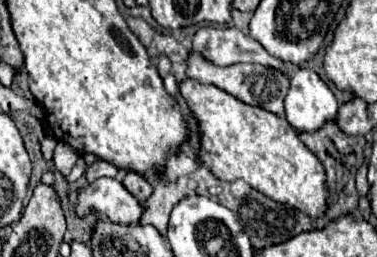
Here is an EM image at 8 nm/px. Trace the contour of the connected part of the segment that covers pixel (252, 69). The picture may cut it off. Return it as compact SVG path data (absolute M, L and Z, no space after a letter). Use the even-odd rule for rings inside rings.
M191 53L187 59L187 77L195 79L199 83L211 83L219 89L227 91L229 95L237 97L239 101L252 106L269 109L270 112L280 116L284 114L284 99L289 90L289 79L280 71L261 65L249 65L249 63L235 63L229 67L217 67L209 59L205 59L201 53Z

